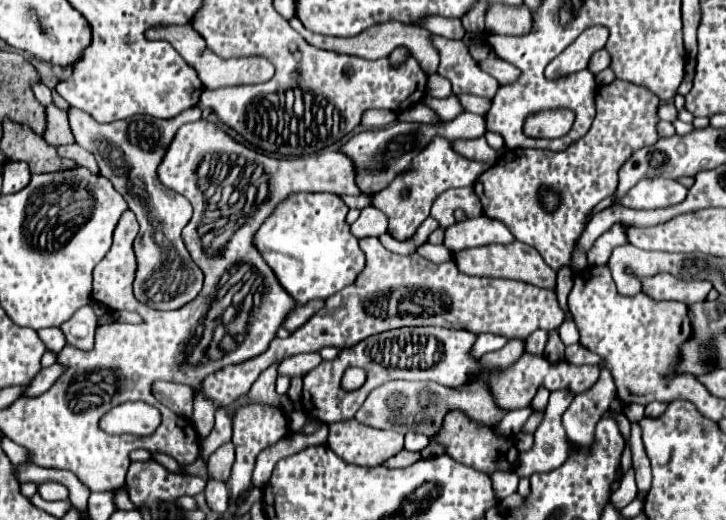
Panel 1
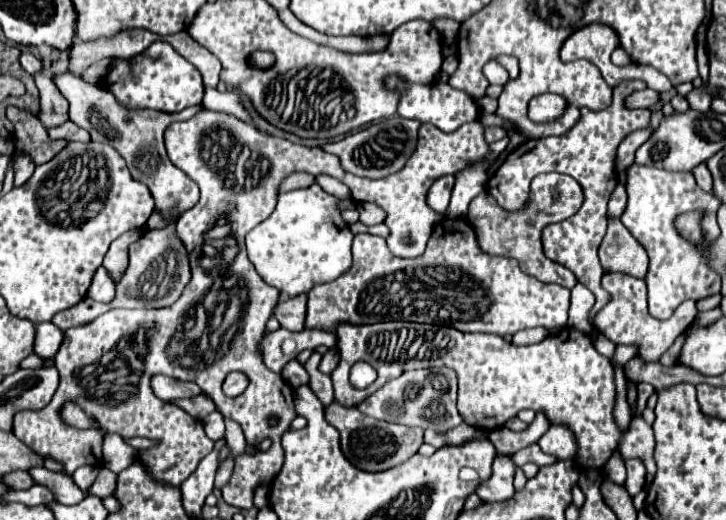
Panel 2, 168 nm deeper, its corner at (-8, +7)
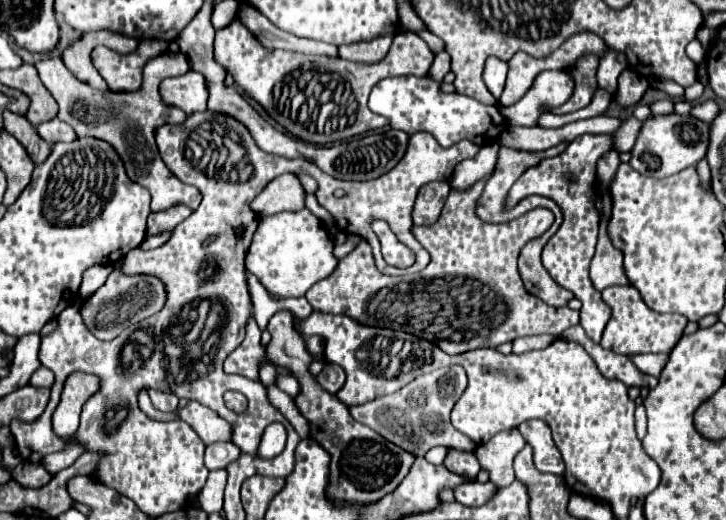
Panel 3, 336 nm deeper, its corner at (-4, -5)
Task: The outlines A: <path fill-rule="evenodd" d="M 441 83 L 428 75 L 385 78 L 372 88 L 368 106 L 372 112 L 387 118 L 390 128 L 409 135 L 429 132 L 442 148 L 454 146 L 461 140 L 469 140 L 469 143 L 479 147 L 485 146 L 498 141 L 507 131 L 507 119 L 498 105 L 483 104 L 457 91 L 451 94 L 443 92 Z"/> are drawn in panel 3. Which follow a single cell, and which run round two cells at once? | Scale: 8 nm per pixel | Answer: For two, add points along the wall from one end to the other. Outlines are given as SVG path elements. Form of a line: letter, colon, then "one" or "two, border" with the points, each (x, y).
A: one

